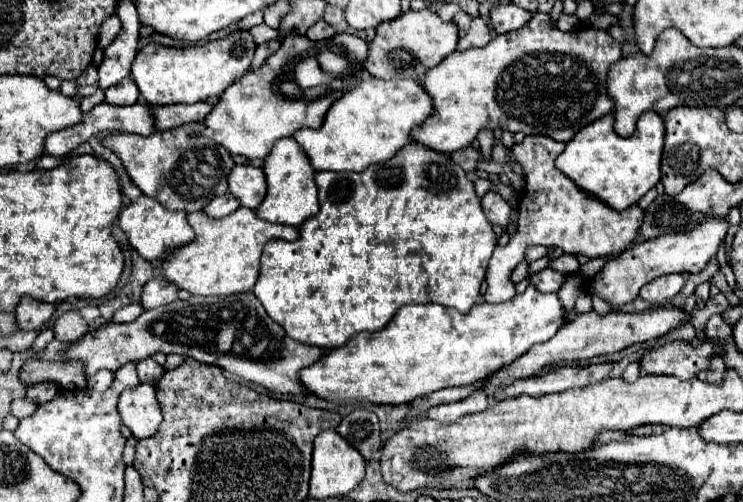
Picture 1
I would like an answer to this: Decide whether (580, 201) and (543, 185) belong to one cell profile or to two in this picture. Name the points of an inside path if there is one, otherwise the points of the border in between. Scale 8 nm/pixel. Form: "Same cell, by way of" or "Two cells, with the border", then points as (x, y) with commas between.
Same cell, by way of (575, 204)

